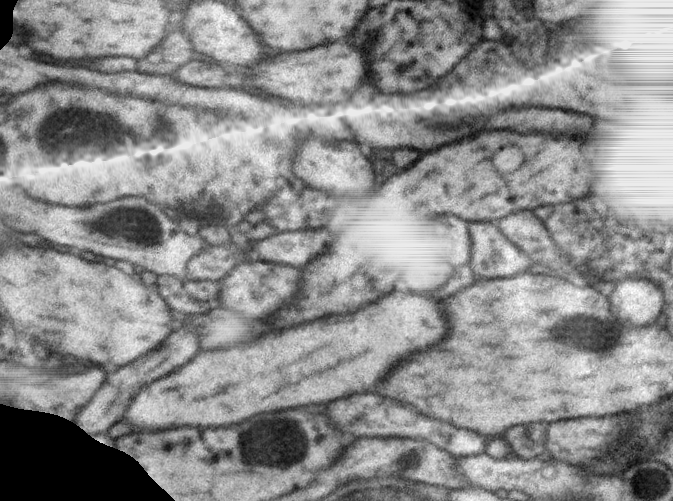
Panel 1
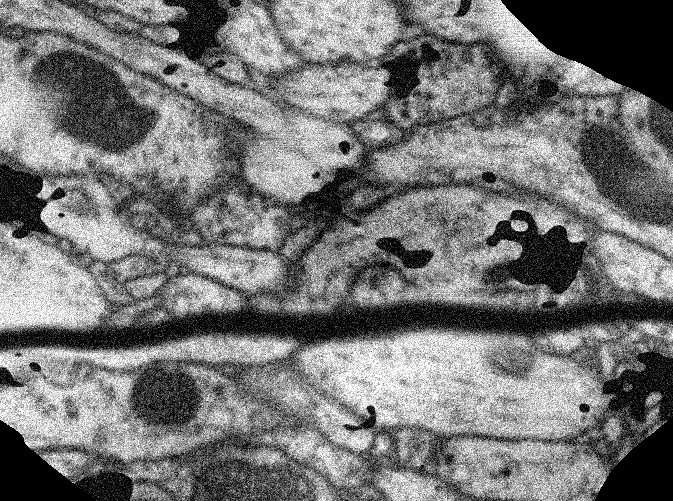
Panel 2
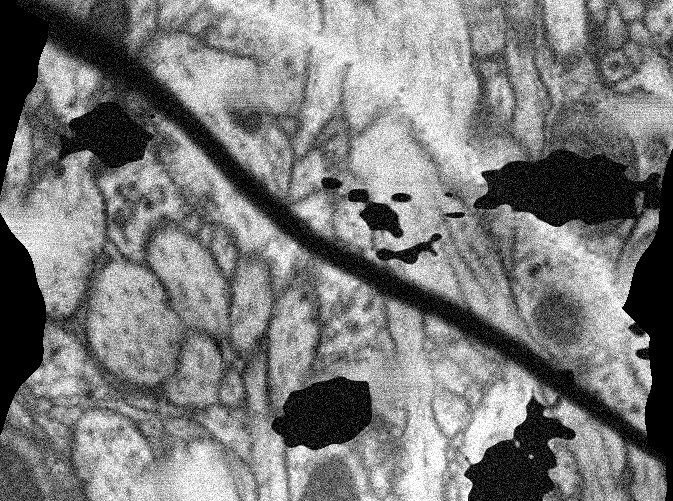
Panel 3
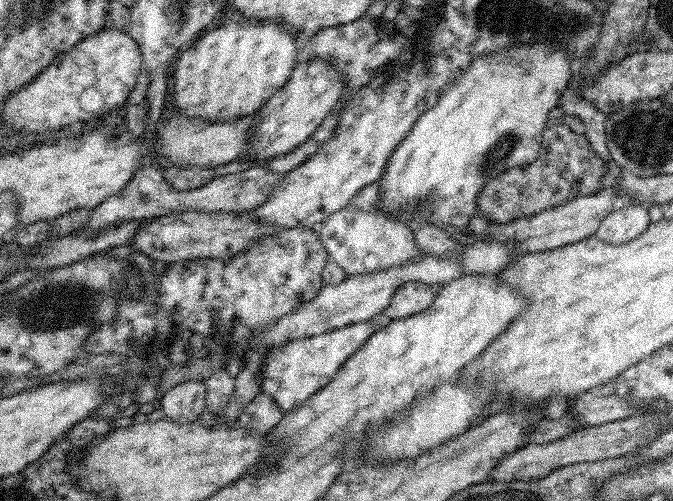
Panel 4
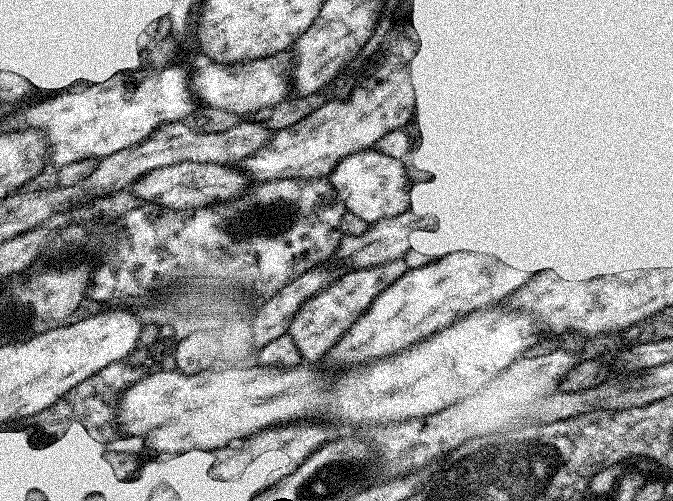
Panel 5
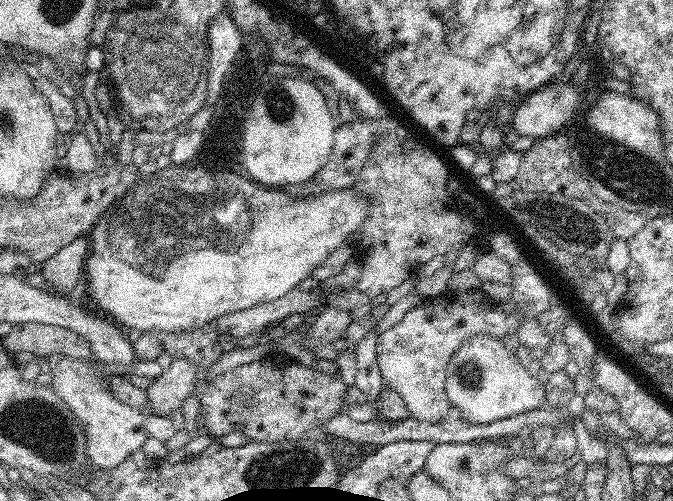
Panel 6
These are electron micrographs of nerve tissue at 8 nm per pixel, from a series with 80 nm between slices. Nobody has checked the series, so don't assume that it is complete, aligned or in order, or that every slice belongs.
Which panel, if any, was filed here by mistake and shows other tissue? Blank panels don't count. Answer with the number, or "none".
6

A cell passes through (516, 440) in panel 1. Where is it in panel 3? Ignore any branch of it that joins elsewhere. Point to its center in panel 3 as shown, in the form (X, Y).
(489, 39)

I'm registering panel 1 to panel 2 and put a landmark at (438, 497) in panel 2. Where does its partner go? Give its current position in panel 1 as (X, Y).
(569, 480)

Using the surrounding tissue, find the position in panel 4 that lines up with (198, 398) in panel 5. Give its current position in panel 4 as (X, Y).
(184, 450)

